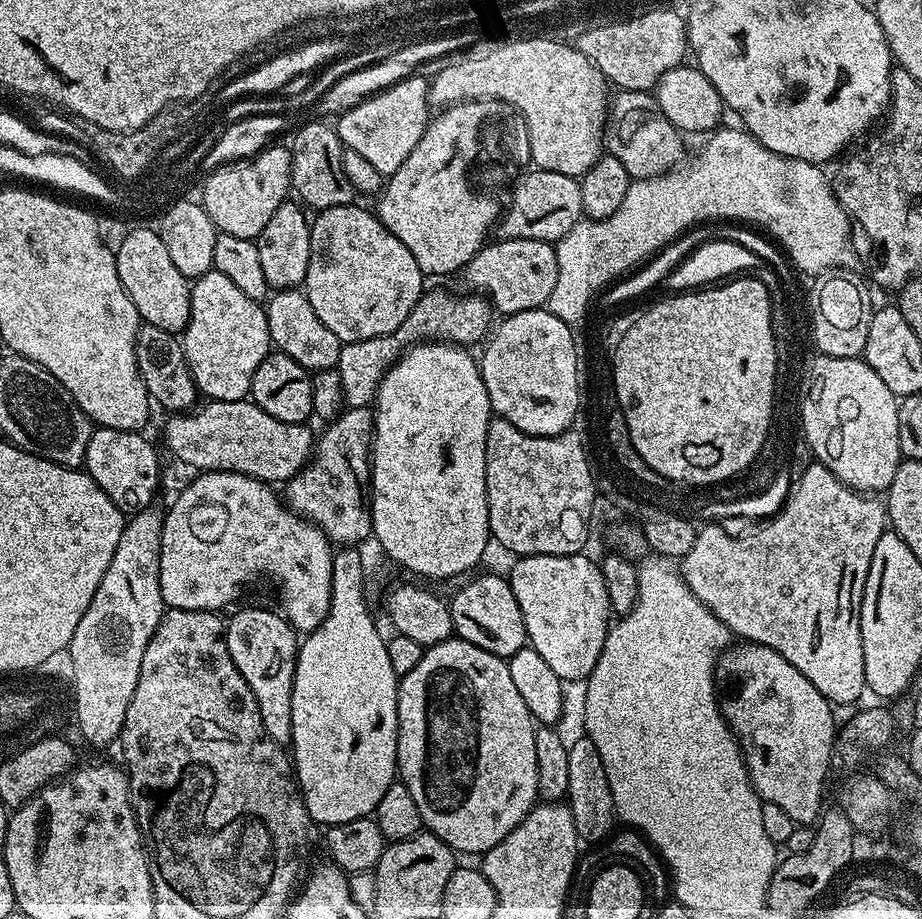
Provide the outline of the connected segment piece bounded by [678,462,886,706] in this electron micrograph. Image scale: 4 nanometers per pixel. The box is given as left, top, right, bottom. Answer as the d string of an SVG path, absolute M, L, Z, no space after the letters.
M812 462L812 465L800 477L797 475L791 481L788 496L779 512L767 522L761 523L757 527L761 527L757 532L752 532L749 536L731 536L724 529L727 527L716 522L705 523L703 525L705 528L701 532L699 529L693 535L690 554L683 556L681 564L684 565L679 565L678 571L684 577L686 586L690 586L690 590L698 598L698 602L705 604L726 625L733 637L740 636L736 638L749 644L761 644L782 654L782 658L786 658L786 662L790 662L790 666L794 666L802 674L806 674L806 678L810 678L810 682L814 682L816 689L833 705L852 704L866 692L866 662L862 658L860 607L866 586L866 574L870 574L870 558L874 558L874 546L878 546L878 538L882 538L882 534L886 530L886 508L881 501L879 504L876 500L879 499L875 495L846 487L825 464Z

